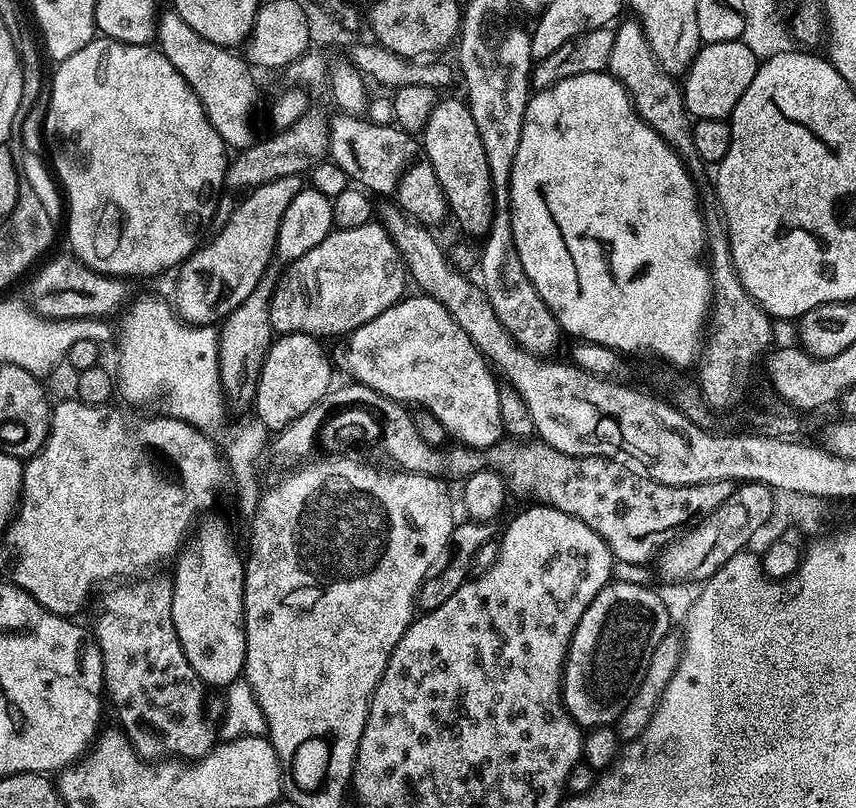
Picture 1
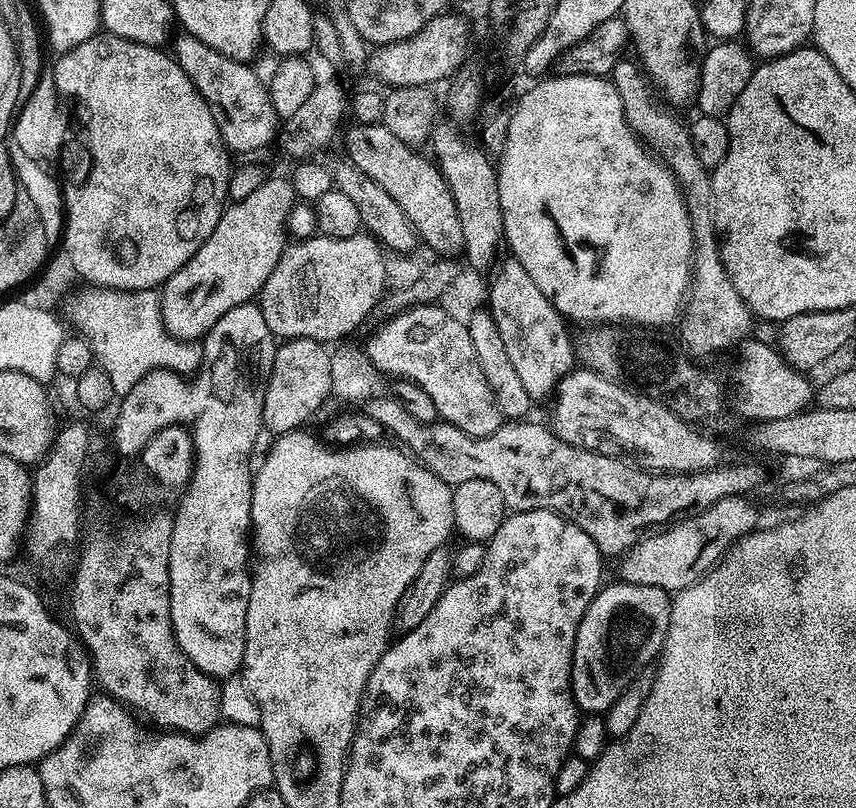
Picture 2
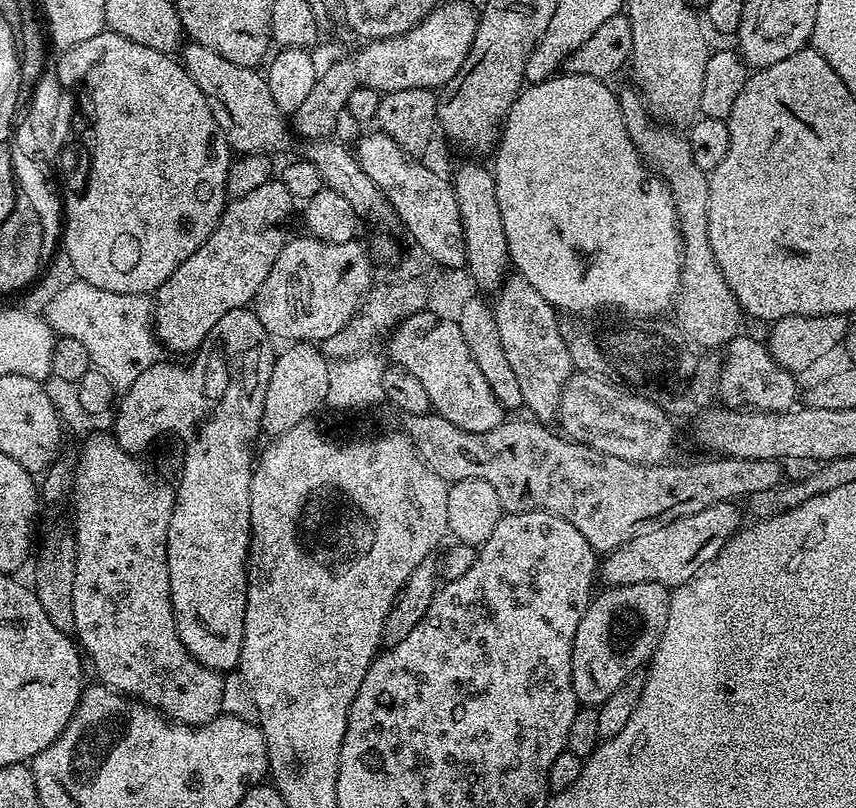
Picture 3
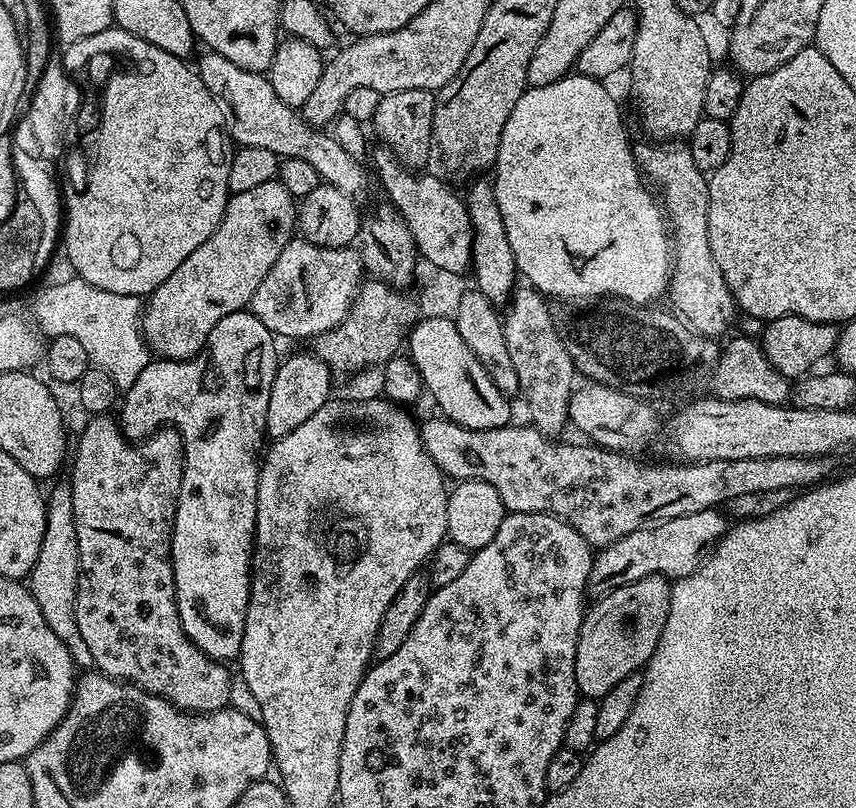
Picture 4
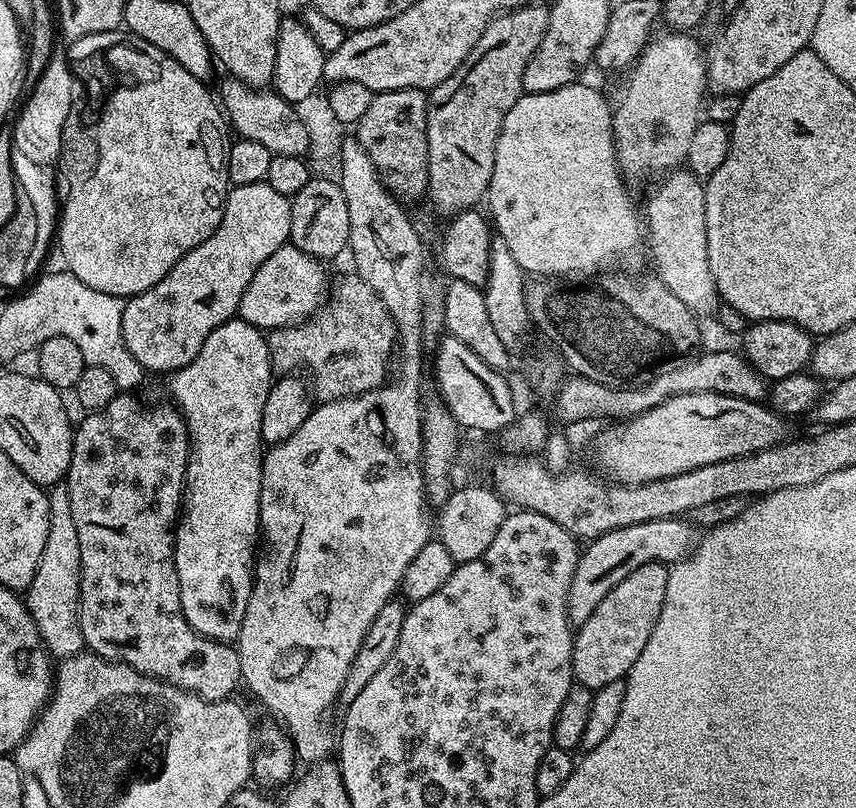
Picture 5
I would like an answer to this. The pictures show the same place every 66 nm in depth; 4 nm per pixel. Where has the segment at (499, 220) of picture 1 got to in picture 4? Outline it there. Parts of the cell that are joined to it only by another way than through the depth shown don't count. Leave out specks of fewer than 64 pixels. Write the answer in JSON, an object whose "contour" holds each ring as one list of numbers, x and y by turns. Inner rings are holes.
{"contour":[[531,287,522,288,513,293,507,309,509,312,503,319,506,344,517,371,519,395,526,402,531,425,544,437,556,440,569,423,568,404,574,391,576,371,563,337,554,326,545,297]]}

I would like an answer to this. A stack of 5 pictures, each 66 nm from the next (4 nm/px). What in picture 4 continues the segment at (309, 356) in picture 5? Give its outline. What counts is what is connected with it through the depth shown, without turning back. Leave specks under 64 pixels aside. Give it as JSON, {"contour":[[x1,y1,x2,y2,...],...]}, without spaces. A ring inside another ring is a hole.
{"contour":[[368,278,361,283,346,318,337,328,323,332,318,338,318,355,322,362,326,362,329,372,360,372,375,364,383,366,401,351,402,341,422,316,417,301,411,295,402,295,406,294,390,287,383,279]]}

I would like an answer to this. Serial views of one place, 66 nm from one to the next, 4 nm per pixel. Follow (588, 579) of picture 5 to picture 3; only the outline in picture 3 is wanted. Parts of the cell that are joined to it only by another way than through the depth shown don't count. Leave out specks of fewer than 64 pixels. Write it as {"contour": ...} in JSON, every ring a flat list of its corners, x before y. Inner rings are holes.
{"contour":[[732,502,715,504,698,514,660,522,647,530,637,532,631,540,607,553,599,561,599,583,604,583,605,589,642,582,654,582,665,586,685,584,723,550,729,538,740,531,742,521,736,507,737,505]]}

